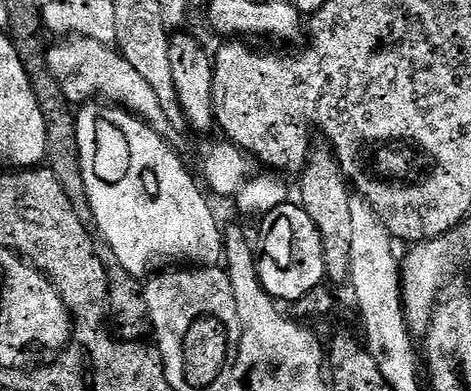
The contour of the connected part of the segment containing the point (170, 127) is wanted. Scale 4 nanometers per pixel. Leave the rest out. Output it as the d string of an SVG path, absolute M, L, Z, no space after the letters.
M73 36L56 43L60 44L54 45L53 48L51 45L47 49L48 69L54 82L62 86L62 94L65 94L70 104L80 106L99 98L124 107L129 112L135 112L173 147L181 147L181 131L166 117L150 82L146 82L146 78L142 78L142 74L138 74L138 70L134 70L134 66L130 66L130 62L126 62L123 54L111 43L85 36Z

